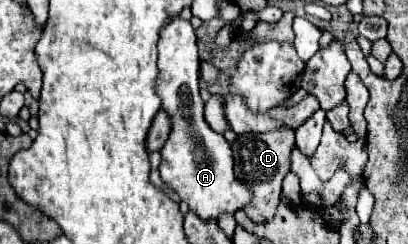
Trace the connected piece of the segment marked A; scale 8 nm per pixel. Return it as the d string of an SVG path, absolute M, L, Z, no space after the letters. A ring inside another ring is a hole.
M172 18L160 34L158 42L158 80L156 94L162 100L162 110L172 118L172 134L160 148L162 180L188 204L190 212L202 220L214 220L222 214L236 214L252 200L252 192L238 182L234 174L232 148L224 134L214 132L204 120L204 100L200 96L200 58L196 34L188 20Z

